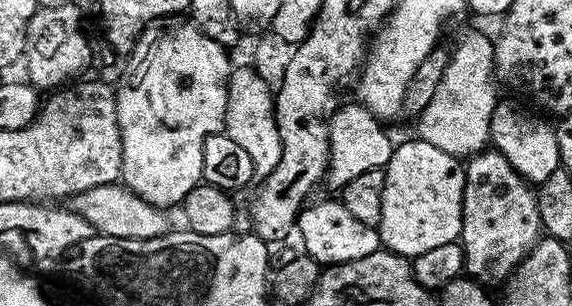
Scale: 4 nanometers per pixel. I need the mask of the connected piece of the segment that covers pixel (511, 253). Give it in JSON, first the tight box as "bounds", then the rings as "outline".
{"bounds":[459,148,543,280],"outline":[[[486,148],[472,155],[463,169],[465,187],[459,241],[465,250],[468,273],[481,280],[508,279],[517,274],[543,234],[534,187],[517,175],[496,148]]]}

